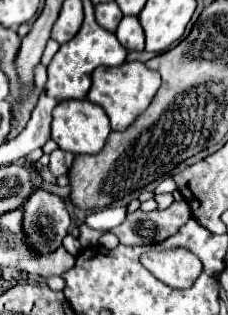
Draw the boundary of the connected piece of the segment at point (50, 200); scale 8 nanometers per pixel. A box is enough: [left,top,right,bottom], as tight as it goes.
[23,188,71,252]

